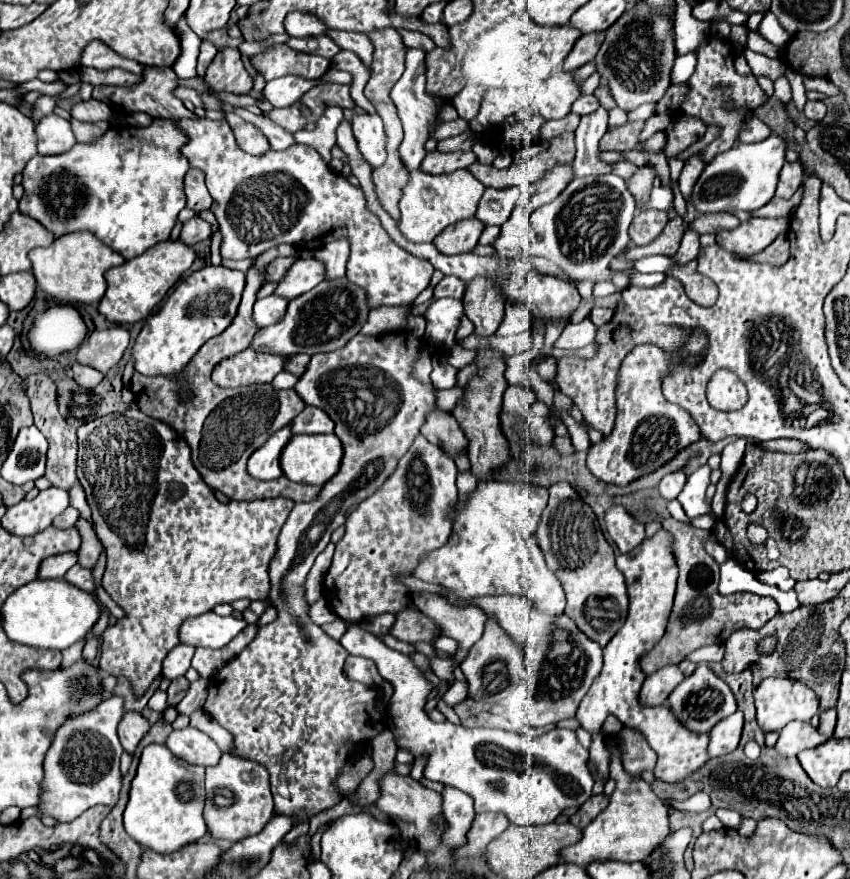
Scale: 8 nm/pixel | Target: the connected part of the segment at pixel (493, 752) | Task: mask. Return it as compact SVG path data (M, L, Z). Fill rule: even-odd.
M354 624L340 642L350 654L374 660L378 672L394 684L388 716L396 744L408 748L414 756L426 752L428 764L424 776L472 796L476 812L504 812L508 820L518 826L546 824L554 822L564 808L582 806L592 796L594 780L588 770L588 750L578 742L574 730L552 728L542 736L524 738L506 730L432 722L422 710L428 682L420 682L424 678L420 678L418 668L406 654L390 650L378 636L358 624Z

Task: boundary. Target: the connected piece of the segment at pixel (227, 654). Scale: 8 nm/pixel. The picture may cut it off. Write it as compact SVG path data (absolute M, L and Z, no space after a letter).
M248 624L234 642L226 644L221 649L196 648L194 658L191 660L191 667L200 672L202 678L210 678L216 670L220 670L226 662L230 662L234 656L240 654L242 648L250 644L250 640L258 634L258 624Z

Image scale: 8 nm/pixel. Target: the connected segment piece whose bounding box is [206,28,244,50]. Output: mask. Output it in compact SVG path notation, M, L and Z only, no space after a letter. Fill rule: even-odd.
M222 28L222 30L210 32L210 34L206 36L206 40L210 40L216 48L236 48L236 50L238 50L244 38L230 38L230 36L226 34L226 28Z

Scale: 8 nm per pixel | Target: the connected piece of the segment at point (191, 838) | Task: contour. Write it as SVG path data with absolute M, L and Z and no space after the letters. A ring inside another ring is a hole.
M162 744L146 746L142 750L138 770L136 770L134 780L132 780L128 806L124 810L124 828L126 828L126 832L142 848L150 848L150 850L162 852L162 854L176 852L184 844L196 842L198 838L202 838L206 834L206 824L204 824L204 818L202 818L202 810L204 810L204 768L194 766L194 764L184 766L184 764L178 764L178 762L184 762L184 760L176 758L166 746L162 746Z

